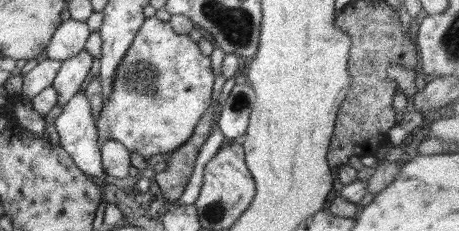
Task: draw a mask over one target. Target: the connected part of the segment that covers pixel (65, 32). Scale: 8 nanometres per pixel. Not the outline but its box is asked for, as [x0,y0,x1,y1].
[43,18,91,61]

